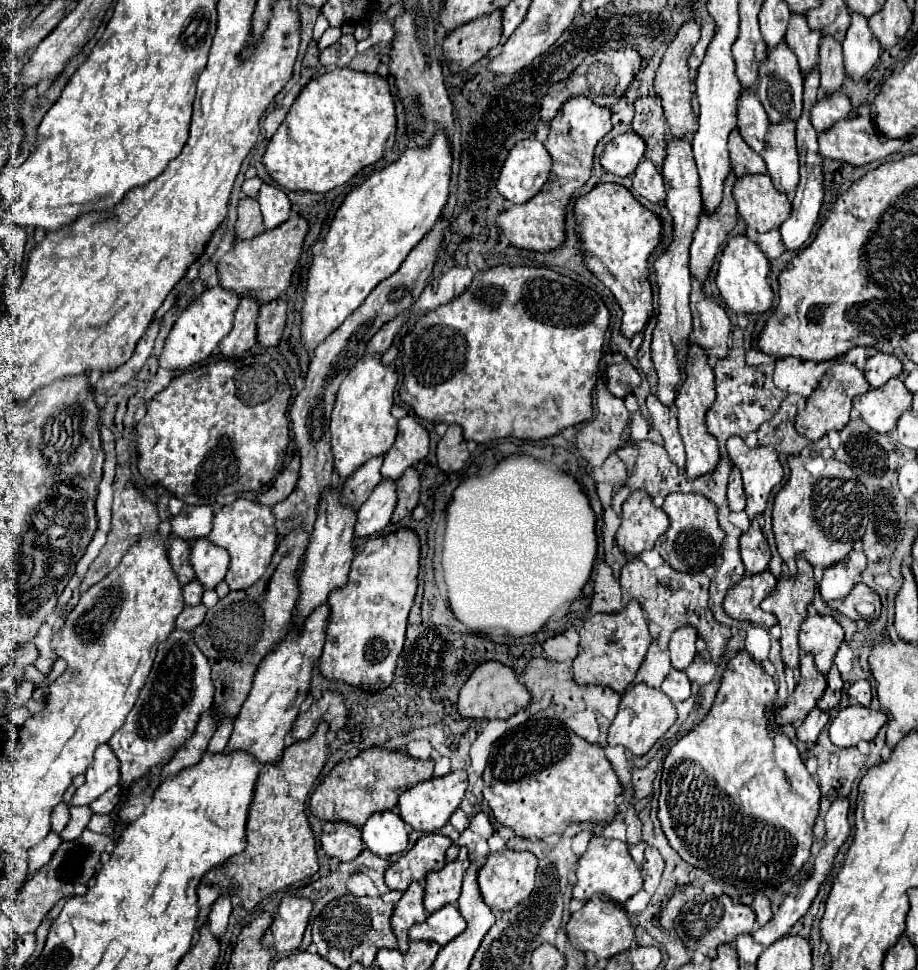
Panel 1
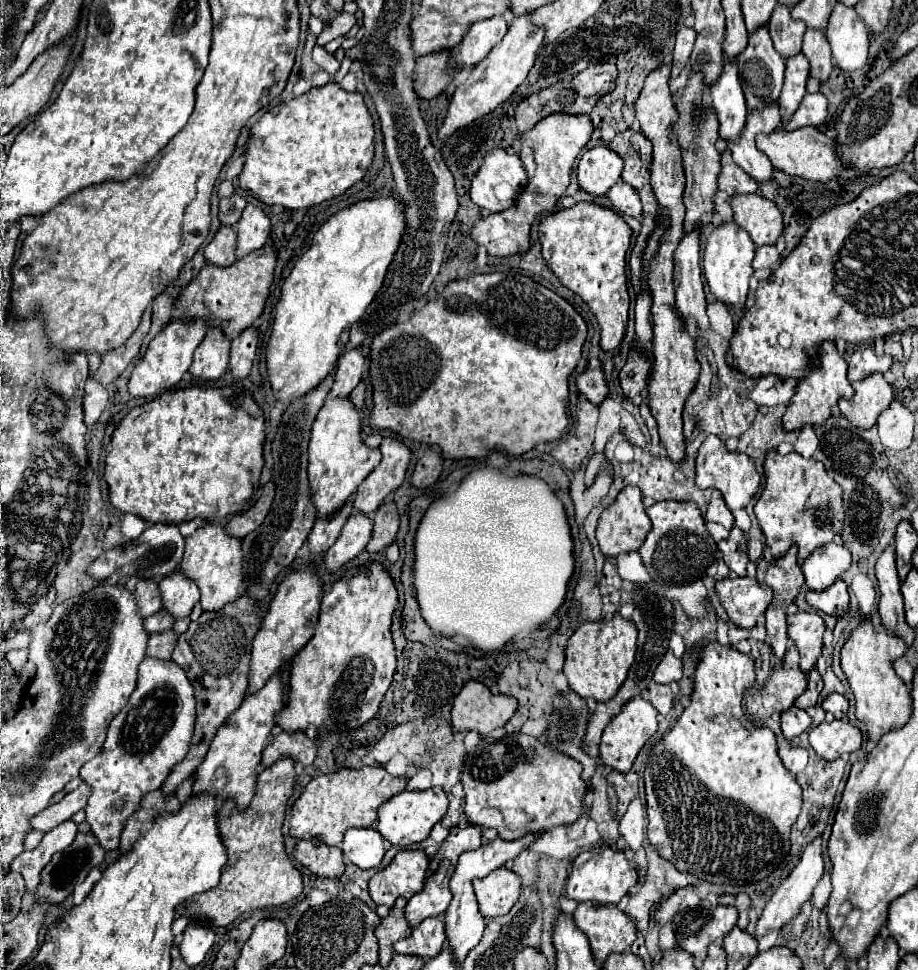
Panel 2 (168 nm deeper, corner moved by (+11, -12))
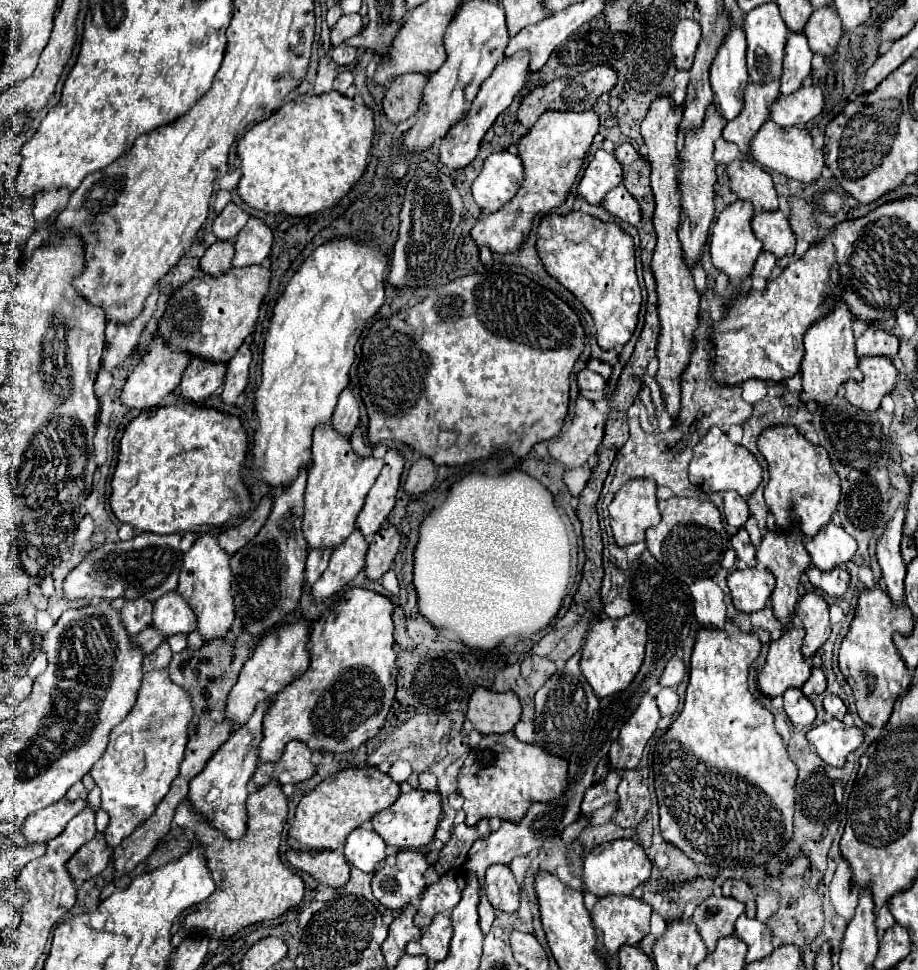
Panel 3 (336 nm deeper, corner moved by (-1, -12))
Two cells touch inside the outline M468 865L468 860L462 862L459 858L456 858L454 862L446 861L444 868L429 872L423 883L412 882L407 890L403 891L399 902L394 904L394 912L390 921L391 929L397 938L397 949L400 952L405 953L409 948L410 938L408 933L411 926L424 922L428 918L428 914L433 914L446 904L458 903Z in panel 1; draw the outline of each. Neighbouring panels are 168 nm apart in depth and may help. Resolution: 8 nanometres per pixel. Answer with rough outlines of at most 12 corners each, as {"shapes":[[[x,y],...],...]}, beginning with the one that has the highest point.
{"shapes":[[[456,858],[423,881],[423,905],[433,914],[458,903],[468,865]],[[412,882],[394,904],[391,929],[407,952],[409,929],[428,918],[424,885]]]}

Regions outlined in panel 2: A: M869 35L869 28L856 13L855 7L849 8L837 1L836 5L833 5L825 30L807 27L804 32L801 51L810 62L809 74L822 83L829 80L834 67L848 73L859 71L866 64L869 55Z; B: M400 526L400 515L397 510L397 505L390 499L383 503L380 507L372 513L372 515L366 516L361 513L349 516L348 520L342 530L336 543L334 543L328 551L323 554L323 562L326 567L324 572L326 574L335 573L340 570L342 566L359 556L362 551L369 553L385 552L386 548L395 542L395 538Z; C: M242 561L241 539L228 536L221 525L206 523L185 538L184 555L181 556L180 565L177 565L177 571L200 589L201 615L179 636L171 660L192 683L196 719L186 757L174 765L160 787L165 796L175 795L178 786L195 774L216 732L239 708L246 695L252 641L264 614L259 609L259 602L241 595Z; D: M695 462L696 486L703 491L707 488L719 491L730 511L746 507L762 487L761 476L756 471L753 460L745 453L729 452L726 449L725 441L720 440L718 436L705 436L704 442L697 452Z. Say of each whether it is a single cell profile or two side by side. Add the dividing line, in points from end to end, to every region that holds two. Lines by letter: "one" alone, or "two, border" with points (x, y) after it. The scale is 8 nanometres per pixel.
A: two, border (825, 30), (825, 36), (830, 46), (832, 63), (835, 66)
B: two, border (368, 517), (371, 519), (372, 529), (365, 545), (365, 550)
C: two, border (241, 595), (233, 601), (226, 603), (219, 610), (201, 613)
D: one

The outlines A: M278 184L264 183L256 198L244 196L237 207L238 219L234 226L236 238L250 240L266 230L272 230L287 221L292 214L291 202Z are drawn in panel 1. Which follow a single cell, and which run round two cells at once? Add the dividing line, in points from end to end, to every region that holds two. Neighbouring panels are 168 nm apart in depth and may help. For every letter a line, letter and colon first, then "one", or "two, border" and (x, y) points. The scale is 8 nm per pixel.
A: two, border (256, 198), (261, 214), (266, 229)

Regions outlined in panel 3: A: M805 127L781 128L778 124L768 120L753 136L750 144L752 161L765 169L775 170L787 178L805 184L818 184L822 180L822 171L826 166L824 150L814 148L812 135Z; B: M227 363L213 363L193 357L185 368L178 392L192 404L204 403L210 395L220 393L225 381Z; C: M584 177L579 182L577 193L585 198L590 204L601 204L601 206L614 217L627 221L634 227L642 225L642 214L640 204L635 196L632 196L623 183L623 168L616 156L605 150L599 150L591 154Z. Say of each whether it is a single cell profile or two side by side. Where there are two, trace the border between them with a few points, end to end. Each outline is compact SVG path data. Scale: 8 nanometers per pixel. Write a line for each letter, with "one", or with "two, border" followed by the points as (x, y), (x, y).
A: one
B: one
C: two, border (623, 183), (616, 185), (603, 198), (601, 203)

